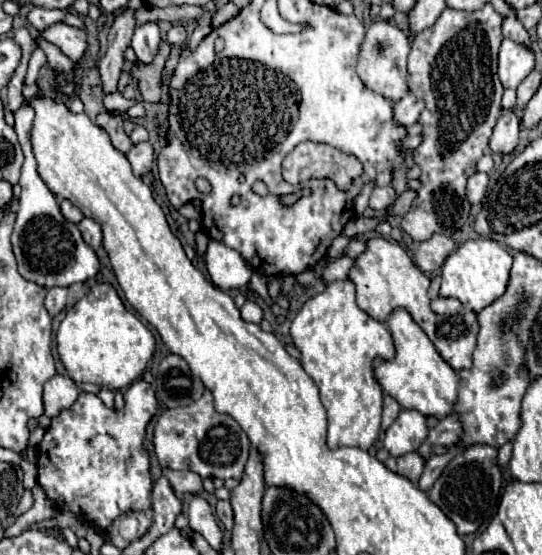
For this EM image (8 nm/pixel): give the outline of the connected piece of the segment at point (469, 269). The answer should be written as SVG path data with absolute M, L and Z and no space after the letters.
M486 238L468 240L446 258L442 266L440 296L458 298L468 310L478 312L504 294L506 282L510 278L510 266L512 266L512 254L508 248Z

